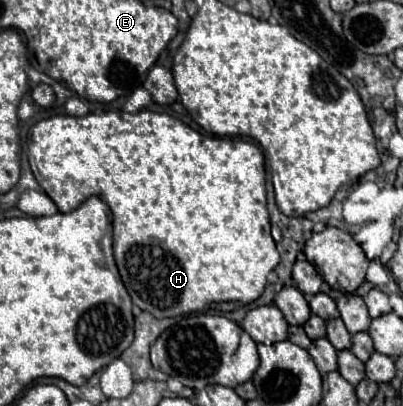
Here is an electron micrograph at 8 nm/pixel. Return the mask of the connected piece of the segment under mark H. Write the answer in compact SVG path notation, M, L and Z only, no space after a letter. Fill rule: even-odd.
M140 110L136 114L104 112L104 114L86 114L80 118L74 118L68 114L58 114L58 116L40 120L30 128L27 147L29 164L34 177L42 190L56 202L60 212L72 212L90 196L98 196L110 206L110 210L114 214L114 258L116 258L116 266L120 270L122 282L124 282L128 294L132 296L132 302L140 310L150 312L156 318L170 318L170 316L200 312L200 310L208 308L208 304L212 304L212 302L250 304L256 298L260 298L260 294L264 292L266 282L268 282L266 276L280 262L280 254L278 254L276 244L270 234L270 218L268 218L268 210L266 210L264 154L252 142L246 142L240 138L206 136L206 134L192 130L188 124L184 124L178 118L172 118L168 114Z

